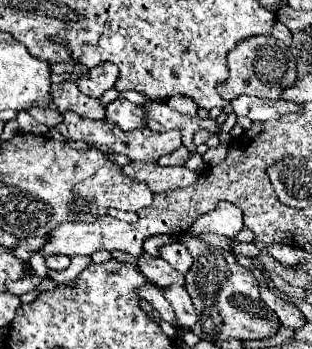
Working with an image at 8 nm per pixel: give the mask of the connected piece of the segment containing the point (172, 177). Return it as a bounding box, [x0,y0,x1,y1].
[123,162,199,194]

